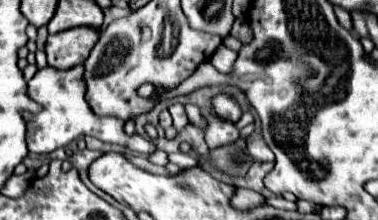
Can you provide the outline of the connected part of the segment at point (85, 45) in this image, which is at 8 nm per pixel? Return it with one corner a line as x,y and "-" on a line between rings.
72,28
70,32
50,34
46,42
48,66
66,70
84,64
96,40
98,40
98,32
94,32
94,28

